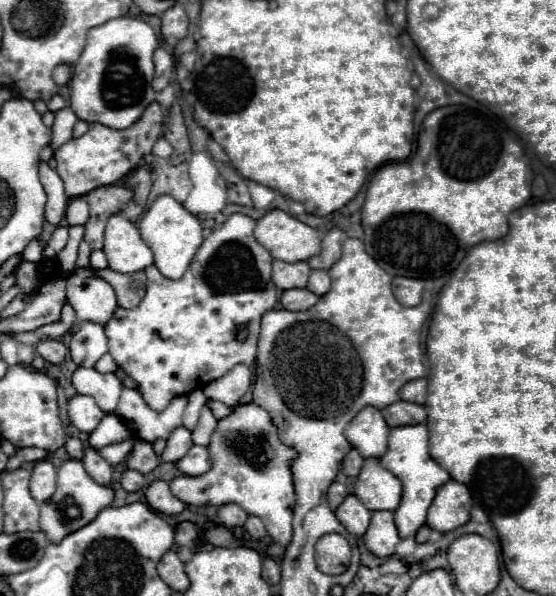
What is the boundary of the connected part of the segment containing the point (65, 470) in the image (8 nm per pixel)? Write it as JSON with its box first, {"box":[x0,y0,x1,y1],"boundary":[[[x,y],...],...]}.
{"box":[40,460,114,544],"boundary":[[[68,460],[58,468],[58,488],[54,496],[40,506],[40,530],[52,544],[60,544],[68,534],[90,524],[102,508],[112,506],[114,490],[110,486],[96,484],[84,470],[80,460]]]}

